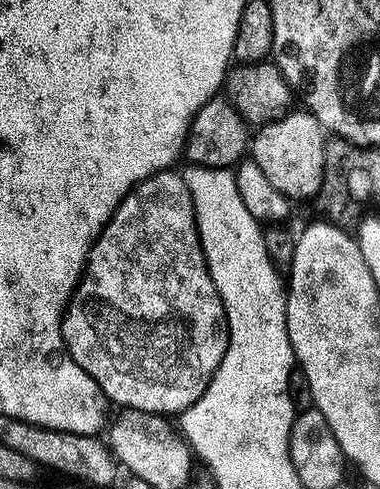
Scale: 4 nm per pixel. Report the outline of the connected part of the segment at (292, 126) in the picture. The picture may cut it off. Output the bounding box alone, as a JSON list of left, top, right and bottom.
[252,111,324,202]

